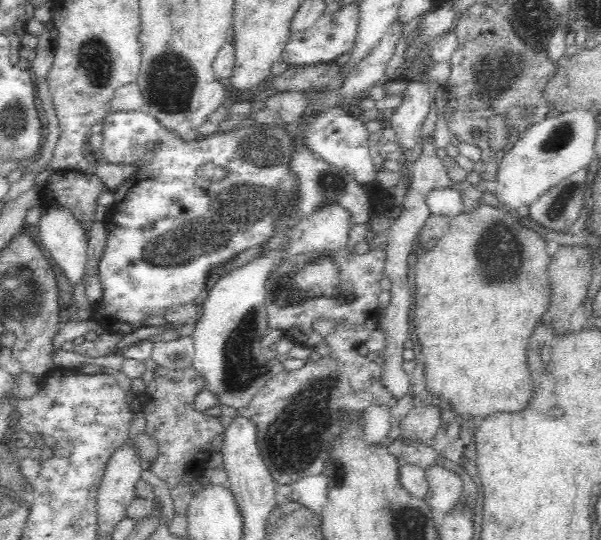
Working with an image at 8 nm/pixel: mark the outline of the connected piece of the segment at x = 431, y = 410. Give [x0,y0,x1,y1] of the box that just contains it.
[400,399,442,443]

